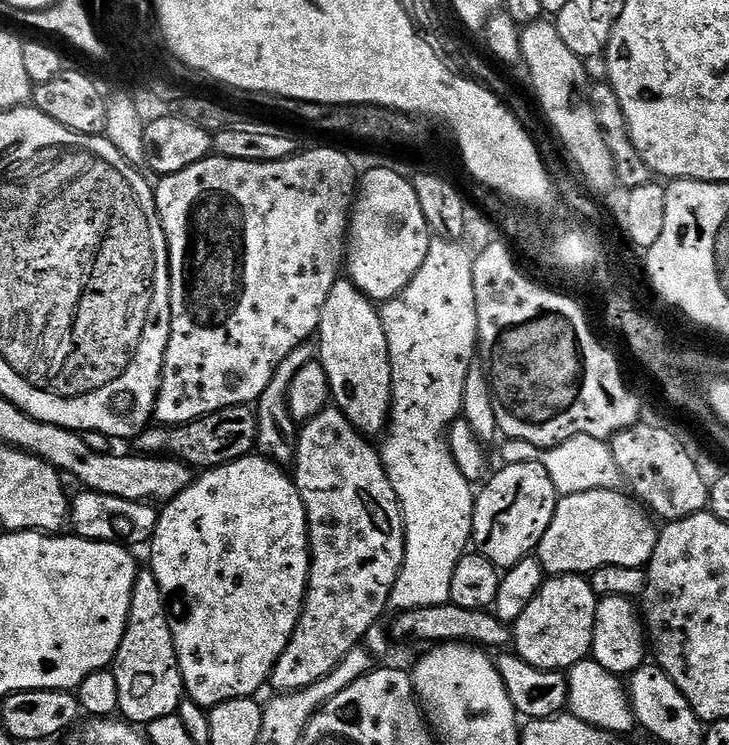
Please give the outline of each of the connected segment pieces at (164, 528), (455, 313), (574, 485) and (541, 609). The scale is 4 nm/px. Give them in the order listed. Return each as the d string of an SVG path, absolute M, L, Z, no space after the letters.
M259 454L244 456L240 460L223 464L217 468L209 468L203 474L197 475L190 487L182 490L182 494L167 501L159 509L156 518L156 529L150 541L150 549L152 548L150 571L154 574L154 578L158 578L158 586L162 590L164 601L168 604L168 621L174 638L178 666L184 679L187 699L206 710L217 708L227 700L255 697L256 691L263 684L267 685L271 681L272 668L278 662L282 650L286 650L296 624L300 620L304 595L308 592L308 571L312 565L312 554L308 551L306 506L302 502L300 491L296 488L295 479L289 473L287 476L284 472L287 471L275 460L269 460L268 457Z
M433 239L430 246L430 254L426 256L426 262L422 264L422 270L414 276L410 286L395 296L393 300L383 301L380 308L382 326L386 330L386 342L390 350L390 366L392 367L392 413L388 415L388 427L383 437L384 448L379 449L380 461L384 464L386 474L390 478L390 486L394 486L394 494L400 503L400 509L404 515L404 561L400 567L400 576L394 582L394 590L388 599L389 605L400 612L409 612L415 608L428 606L442 606L450 601L450 582L454 582L454 566L466 555L470 548L472 538L472 519L474 518L474 506L476 505L476 492L474 486L458 470L458 462L454 462L454 454L448 445L448 429L461 419L464 407L462 406L462 394L466 390L466 378L470 374L478 353L478 337L480 323L476 313L474 302L474 270L472 269L473 257L468 256L463 243L454 240Z
M575 436L566 442L555 444L552 448L535 448L534 445L521 440L505 439L503 443L500 456L504 464L538 462L546 466L546 474L550 474L550 482L554 482L560 496L621 487L622 477L618 470L618 462L614 462L611 443L595 440L589 436Z
M553 576L545 579L544 585L534 594L534 602L522 610L522 618L514 625L514 652L522 657L530 666L538 670L564 672L573 668L580 660L589 659L592 651L592 639L596 622L596 606L598 597L592 589L591 579L584 576Z

